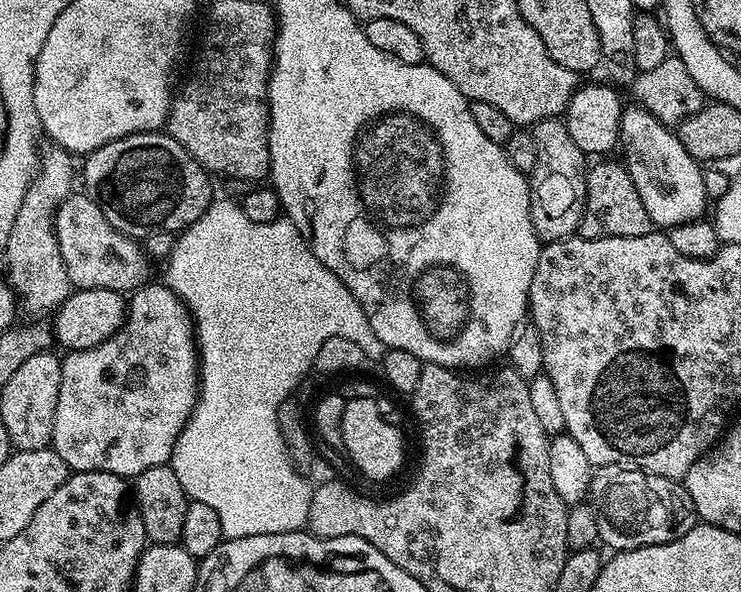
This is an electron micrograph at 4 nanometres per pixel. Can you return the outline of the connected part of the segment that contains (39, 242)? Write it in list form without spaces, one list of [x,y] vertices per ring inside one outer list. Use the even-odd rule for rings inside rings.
[[[48,146],[41,151],[40,166],[35,178],[28,183],[26,198],[22,198],[18,218],[14,218],[10,238],[2,250],[2,256],[8,263],[6,279],[12,285],[19,303],[23,307],[25,304],[32,312],[51,313],[74,291],[56,237],[56,211],[67,196],[73,195],[72,179],[78,176],[77,165],[75,168],[72,160],[73,153],[59,146]]]

